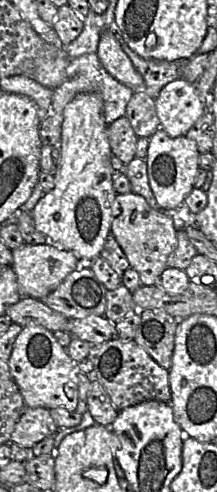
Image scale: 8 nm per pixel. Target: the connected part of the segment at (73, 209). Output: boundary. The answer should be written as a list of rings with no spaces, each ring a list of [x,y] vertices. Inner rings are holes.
[[[77,94],[64,108],[61,136],[61,158],[55,170],[55,186],[45,193],[31,212],[37,230],[45,234],[49,242],[62,250],[70,251],[83,263],[100,256],[103,246],[111,235],[113,204],[117,193],[113,188],[112,151],[108,140],[103,101],[99,94]]]

